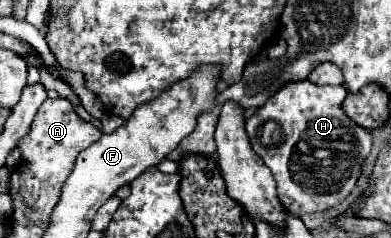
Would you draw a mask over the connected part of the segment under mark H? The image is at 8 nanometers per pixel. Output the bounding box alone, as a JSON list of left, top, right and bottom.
[245,80,371,216]

